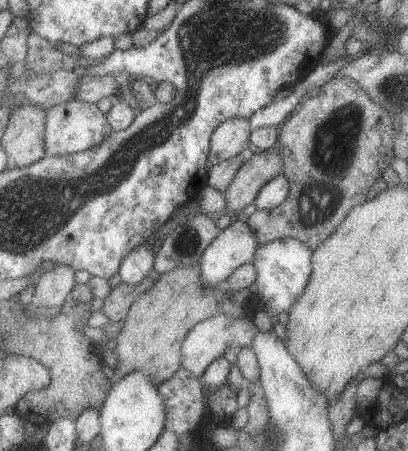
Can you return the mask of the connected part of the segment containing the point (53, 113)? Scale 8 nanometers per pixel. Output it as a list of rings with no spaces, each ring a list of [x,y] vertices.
[[[85,101],[65,102],[48,109],[48,156],[67,156],[68,154],[85,152],[94,146],[104,144],[113,134],[114,128],[108,114],[105,114],[99,104]]]

